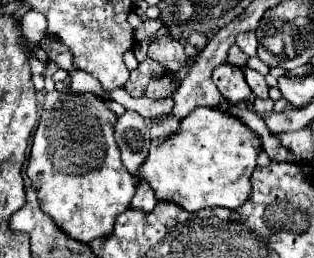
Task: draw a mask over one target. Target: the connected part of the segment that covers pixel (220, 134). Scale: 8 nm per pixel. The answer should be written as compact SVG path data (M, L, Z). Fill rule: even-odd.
M195 108L181 120L179 130L165 140L151 140L149 156L139 168L139 176L151 184L159 200L171 200L183 206L187 212L197 212L201 208L223 206L239 208L251 196L251 174L257 166L257 156L261 152L261 138L251 128L247 128L239 118L219 108Z

